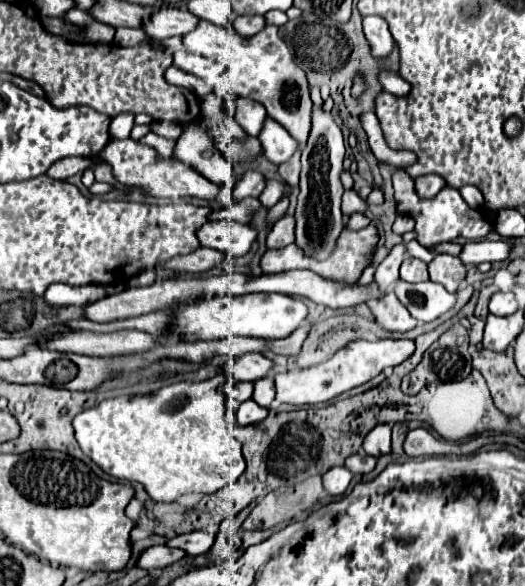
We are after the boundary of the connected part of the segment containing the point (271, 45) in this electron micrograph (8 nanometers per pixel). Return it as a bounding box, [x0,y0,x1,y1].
[183,21,313,145]

